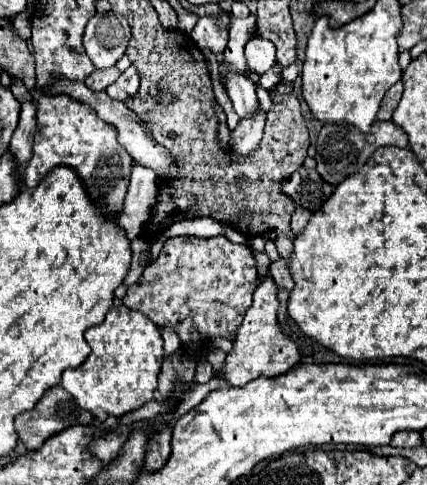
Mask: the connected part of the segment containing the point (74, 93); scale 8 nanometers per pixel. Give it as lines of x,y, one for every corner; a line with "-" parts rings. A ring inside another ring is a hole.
56,83
56,87
52,87
52,89
46,91
46,93
52,93
52,95
66,93
66,95
70,95
70,97
76,99
76,101
88,103
104,121
112,123
112,125
118,129
118,141
120,141
120,145
124,145
124,149
130,153
130,157
132,157
138,165
152,169
160,179
176,179
176,177
178,177
180,167
178,167
178,163
174,161
172,153
170,153
168,149
160,147
160,143
154,141
154,137
152,137
152,133
148,131
146,123
144,123
140,117
136,117
122,101
108,99
106,91
90,91
84,83

